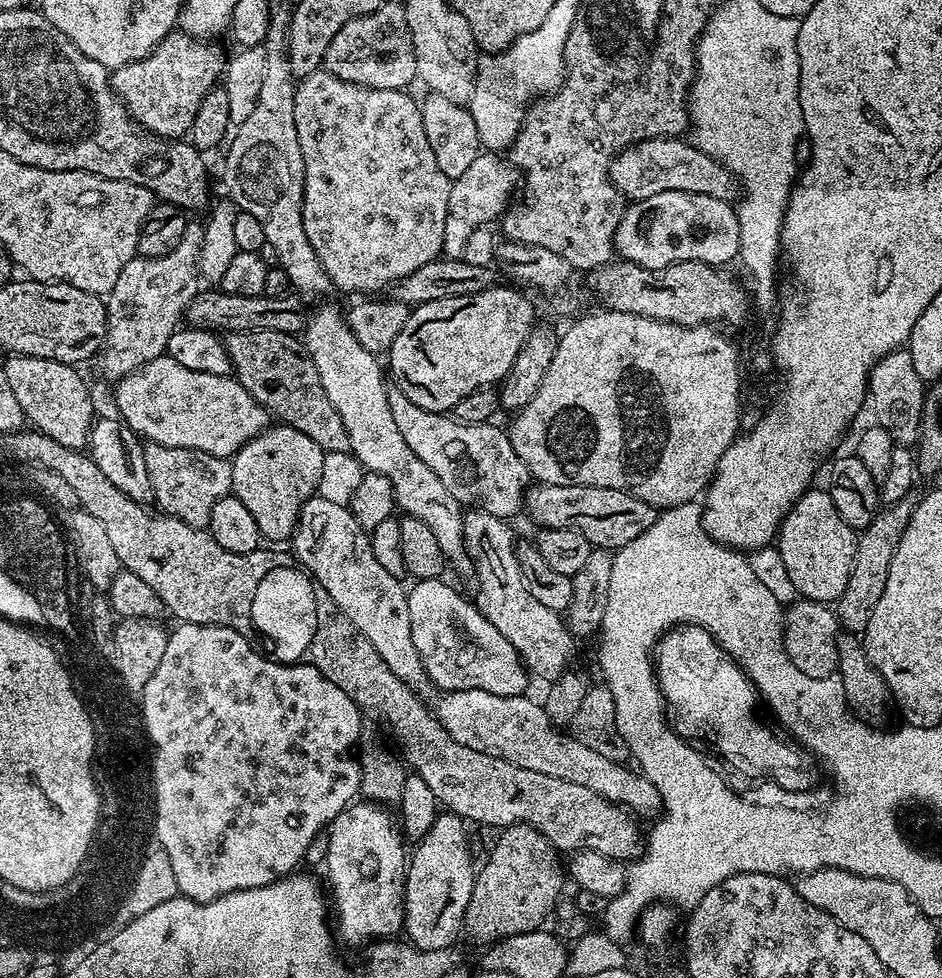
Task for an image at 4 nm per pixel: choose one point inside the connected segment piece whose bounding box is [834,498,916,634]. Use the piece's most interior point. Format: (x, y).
(875, 544)

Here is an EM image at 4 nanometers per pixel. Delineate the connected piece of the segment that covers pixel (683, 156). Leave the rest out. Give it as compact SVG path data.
M655 136L653 140L640 140L631 144L616 155L610 175L616 188L632 202L648 200L654 194L662 194L666 190L706 194L729 202L735 201L738 196L736 177L724 165L711 160L684 138Z

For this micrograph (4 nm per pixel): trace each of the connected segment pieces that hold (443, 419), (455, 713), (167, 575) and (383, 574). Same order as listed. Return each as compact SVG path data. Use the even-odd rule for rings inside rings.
M401 394L400 400L392 400L390 414L394 414L394 423L406 446L438 474L442 486L446 486L465 509L489 512L503 521L523 509L530 473L522 458L514 454L514 446L503 427L495 428L492 422L467 424L452 414L422 410L422 406L414 406L406 394Z
M477 688L444 692L436 700L434 715L446 730L446 734L450 734L450 738L454 738L454 742L462 742L462 746L470 746L470 750L482 750L494 758L506 758L506 762L514 762L514 766L522 766L522 770L534 770L538 774L550 774L550 778L562 778L566 782L575 782L577 786L586 786L586 790L594 790L594 794L598 794L603 800L619 804L621 808L637 817L659 817L662 811L660 795L654 782L650 782L650 778L646 778L639 770L631 772L630 769L624 768L628 766L623 763L610 758L602 758L602 754L595 753L588 746L582 746L567 731L555 727L537 701L535 704L526 697L527 695L524 694L519 696L490 694L486 690Z
M39 430L16 431L11 433L10 441L27 462L35 461L35 465L48 462L49 470L55 469L71 485L78 494L79 507L102 522L110 538L110 546L114 546L114 554L118 554L121 565L127 571L138 574L138 578L142 578L142 582L146 582L146 586L158 594L161 605L177 616L177 621L217 624L246 637L253 635L248 596L252 596L256 580L260 580L268 568L284 564L284 557L289 554L287 551L257 550L234 554L230 550L222 550L222 546L214 542L207 530L186 526L186 522L159 510L151 512L148 506L122 494L122 490L113 486L106 474L98 470L87 451L62 446Z
M319 494L311 496L300 508L300 517L296 519L296 528L290 537L291 551L298 561L300 568L325 589L331 600L331 607L337 608L362 635L368 639L367 647L377 652L394 670L394 674L401 682L413 689L420 690L426 684L426 669L420 663L420 656L416 652L412 638L412 619L408 610L408 592L403 588L401 577L390 574L374 558L372 541L369 533L356 521L356 515L351 507L334 502L326 502Z

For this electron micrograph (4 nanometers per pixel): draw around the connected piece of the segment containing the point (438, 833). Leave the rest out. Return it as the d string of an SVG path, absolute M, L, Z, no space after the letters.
M449 812L437 813L430 830L417 841L413 856L411 853L405 871L403 931L407 934L407 941L420 951L451 947L462 930L476 877L466 828L460 816Z

